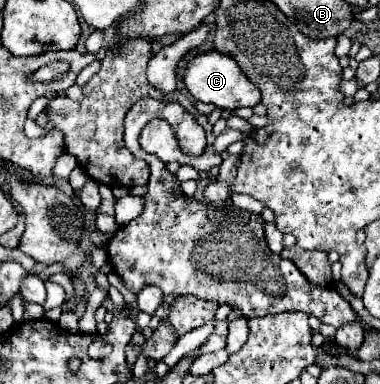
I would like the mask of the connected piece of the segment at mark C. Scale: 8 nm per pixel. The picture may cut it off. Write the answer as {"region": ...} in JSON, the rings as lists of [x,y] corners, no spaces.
{"region":[[[215,50],[197,54],[193,60],[189,60],[189,64],[185,66],[183,82],[185,82],[187,92],[195,100],[215,104],[221,110],[235,110],[235,108],[241,108],[241,106],[253,108],[255,104],[259,104],[259,98],[261,98],[259,90],[255,90],[255,84],[239,70],[239,66],[233,62],[233,58],[223,56]]]}

